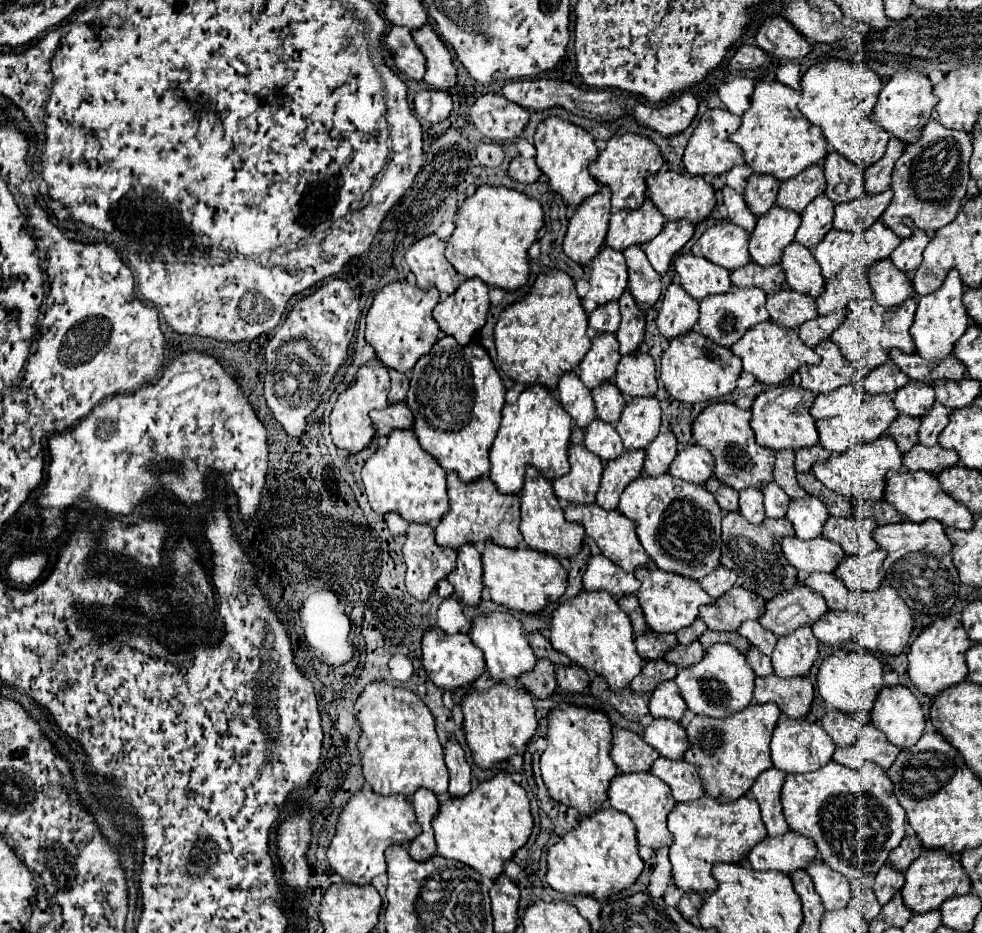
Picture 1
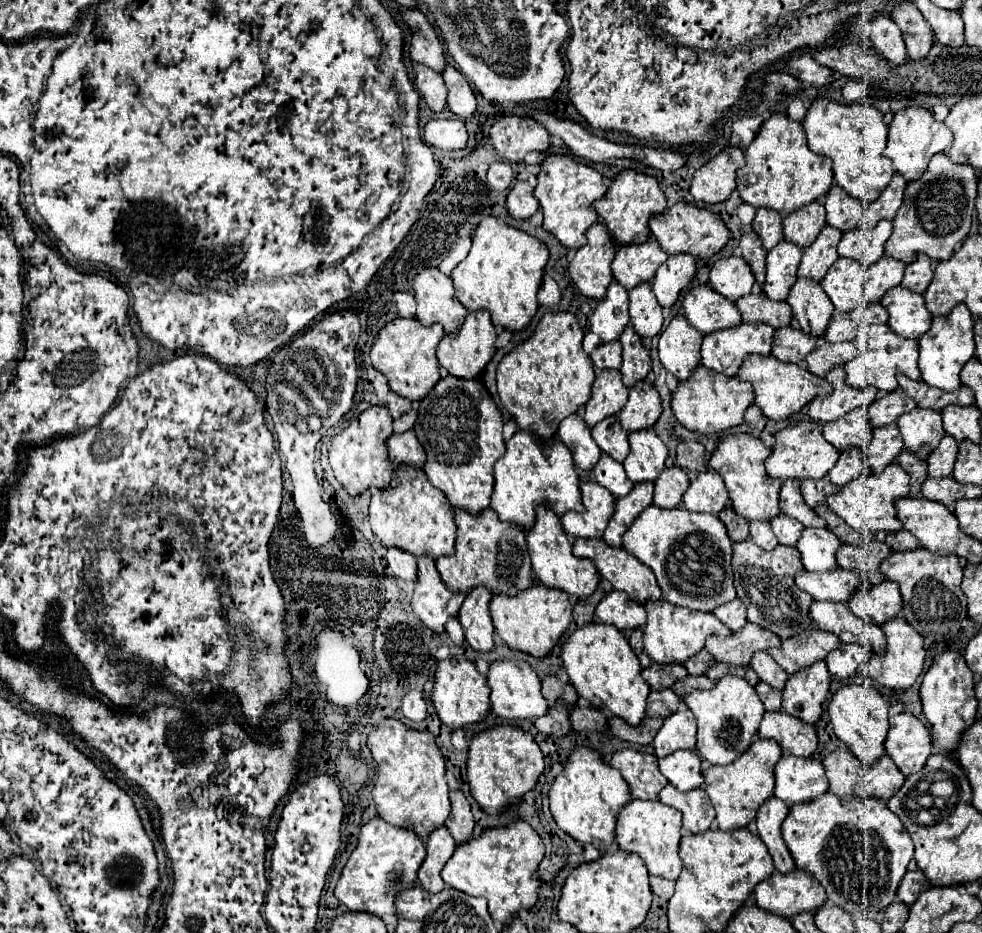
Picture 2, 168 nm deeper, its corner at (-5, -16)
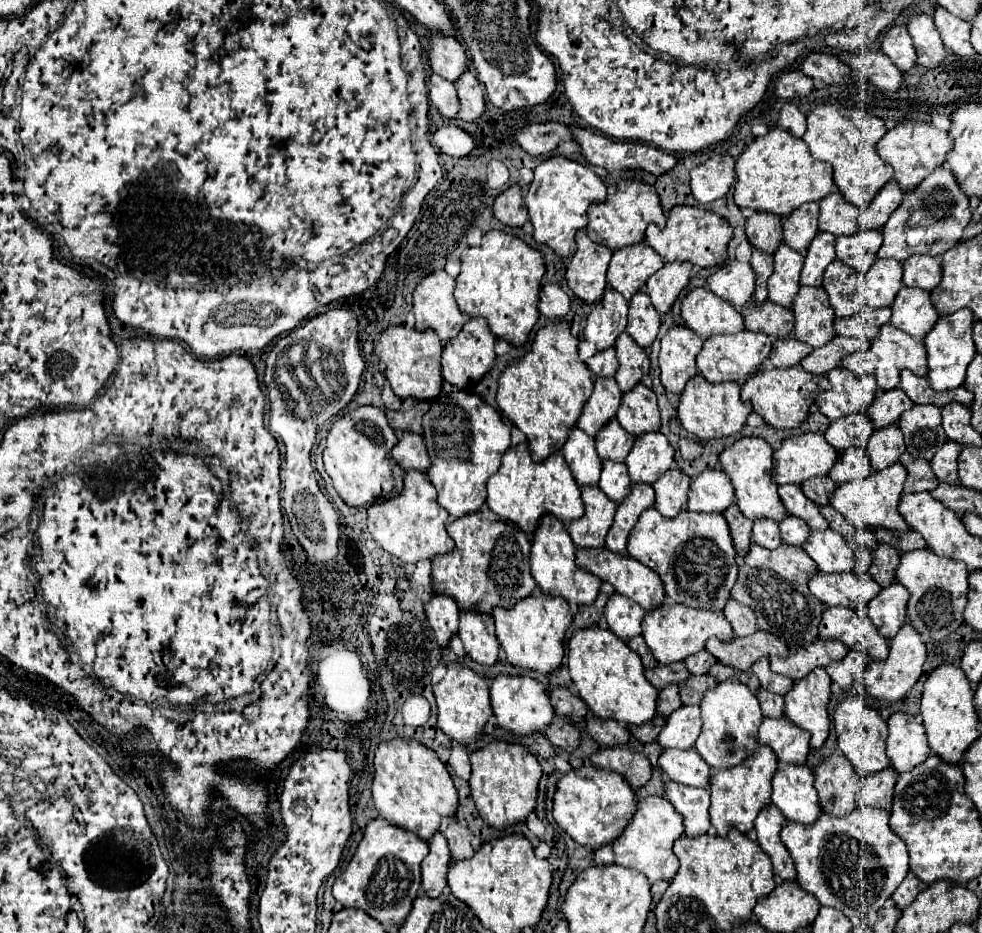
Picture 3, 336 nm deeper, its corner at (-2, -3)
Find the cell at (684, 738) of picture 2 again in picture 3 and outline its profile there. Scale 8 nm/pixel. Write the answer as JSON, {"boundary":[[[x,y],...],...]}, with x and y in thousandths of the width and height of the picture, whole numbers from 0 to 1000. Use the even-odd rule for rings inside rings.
{"boundary":[[[695,756],[678,771],[678,779],[672,786],[670,796],[676,803],[705,803],[713,788],[713,779],[713,758]]]}

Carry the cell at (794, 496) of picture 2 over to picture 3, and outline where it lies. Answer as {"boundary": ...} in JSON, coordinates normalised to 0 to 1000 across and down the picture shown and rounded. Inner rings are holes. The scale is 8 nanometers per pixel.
{"boundary":[[[796,520],[796,522],[792,522],[792,531],[794,531],[798,543],[802,546],[802,550],[809,552],[809,554],[819,556],[825,567],[829,567],[829,569],[831,569],[831,567],[833,567],[833,569],[843,567],[843,561],[841,561],[841,556],[837,554],[833,541],[827,539],[827,537],[817,528],[817,524],[815,524],[813,520]]]}

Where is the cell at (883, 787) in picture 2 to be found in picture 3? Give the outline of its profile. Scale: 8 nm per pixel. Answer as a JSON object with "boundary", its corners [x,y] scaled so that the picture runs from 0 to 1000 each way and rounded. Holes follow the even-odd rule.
{"boundary":[[[904,824],[904,826],[884,833],[878,841],[876,852],[874,852],[874,861],[880,865],[892,865],[892,867],[906,869],[910,839],[912,839],[910,824]]]}

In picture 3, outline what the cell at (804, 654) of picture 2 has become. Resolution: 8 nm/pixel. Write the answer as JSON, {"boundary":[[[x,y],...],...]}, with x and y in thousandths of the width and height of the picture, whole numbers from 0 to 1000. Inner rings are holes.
{"boundary":[[[831,685],[831,689],[827,689],[823,693],[813,693],[809,700],[804,700],[798,706],[784,704],[784,713],[786,713],[788,721],[804,726],[807,730],[815,730],[831,715],[841,715],[847,708],[859,706],[862,700],[864,700],[864,696],[857,693],[857,689],[853,689],[853,687]]]}

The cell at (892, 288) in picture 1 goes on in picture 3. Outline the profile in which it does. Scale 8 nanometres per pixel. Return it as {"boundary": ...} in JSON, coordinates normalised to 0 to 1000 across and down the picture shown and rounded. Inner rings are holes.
{"boundary":[[[919,308],[908,325],[908,348],[933,363],[941,363],[955,342],[947,314],[935,308]]]}

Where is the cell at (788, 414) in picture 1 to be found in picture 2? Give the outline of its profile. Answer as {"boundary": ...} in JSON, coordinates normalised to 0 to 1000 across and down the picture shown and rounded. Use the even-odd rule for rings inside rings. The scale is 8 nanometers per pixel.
{"boundary":[[[812,452],[805,457],[799,457],[797,461],[787,465],[789,478],[785,482],[783,493],[779,493],[779,504],[783,510],[789,510],[793,514],[810,512],[810,514],[820,514],[820,512],[838,512],[850,497],[854,484],[842,476],[842,472],[836,467],[836,457],[832,452]]]}

